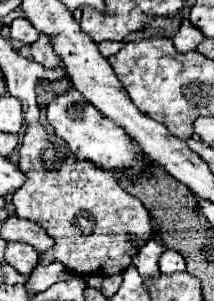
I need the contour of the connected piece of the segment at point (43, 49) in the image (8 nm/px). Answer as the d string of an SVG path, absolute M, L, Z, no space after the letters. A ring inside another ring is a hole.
M39 36L39 40L29 46L29 52L31 52L33 60L43 64L45 68L57 68L61 62L59 56L55 56L51 44L47 44L47 36Z

